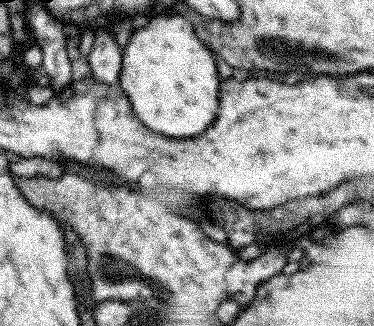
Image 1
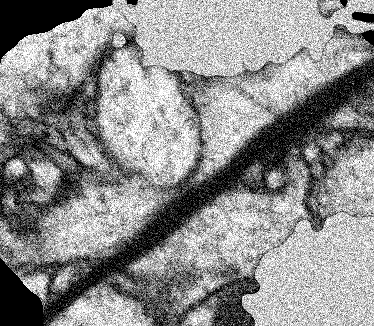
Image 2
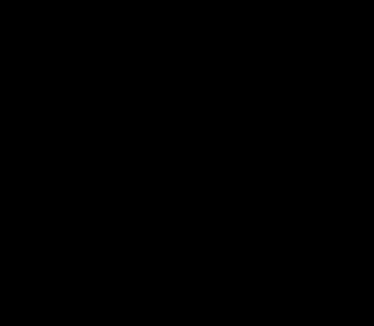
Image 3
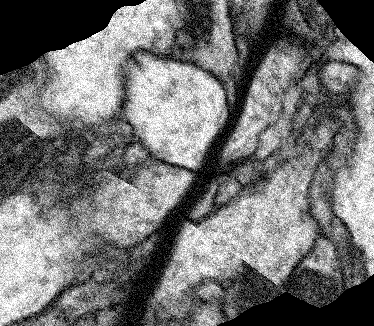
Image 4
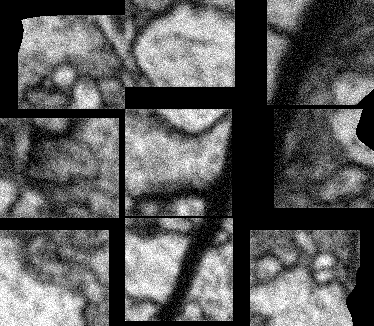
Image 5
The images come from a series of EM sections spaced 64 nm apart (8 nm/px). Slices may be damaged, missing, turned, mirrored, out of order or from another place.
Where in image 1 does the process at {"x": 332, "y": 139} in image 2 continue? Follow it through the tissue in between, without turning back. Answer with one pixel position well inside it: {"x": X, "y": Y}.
{"x": 313, "y": 255}

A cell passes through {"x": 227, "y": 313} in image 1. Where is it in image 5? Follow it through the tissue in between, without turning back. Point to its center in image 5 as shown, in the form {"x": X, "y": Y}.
{"x": 192, "y": 316}

